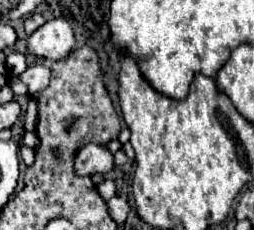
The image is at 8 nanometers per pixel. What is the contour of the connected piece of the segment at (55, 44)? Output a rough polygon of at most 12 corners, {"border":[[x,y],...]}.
{"border":[[51,19],[27,39],[37,57],[63,61],[75,33]]}

